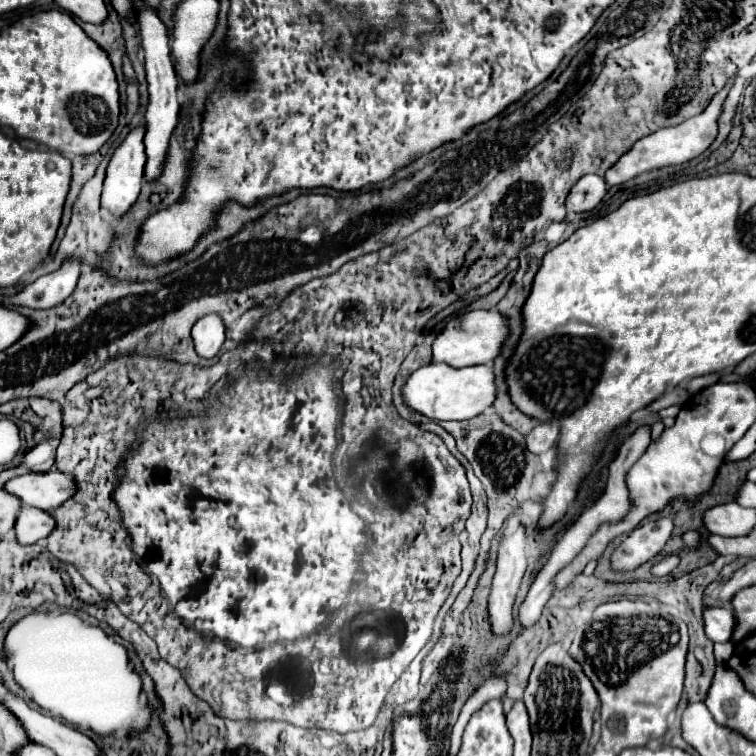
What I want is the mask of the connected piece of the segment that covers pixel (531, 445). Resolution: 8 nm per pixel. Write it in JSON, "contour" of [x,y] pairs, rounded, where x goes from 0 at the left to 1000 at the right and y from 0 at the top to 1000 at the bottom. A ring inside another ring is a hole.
{"contour":[[[716,560],[697,575],[697,594],[708,602],[716,602],[737,586],[737,578],[739,578],[739,562]]]}

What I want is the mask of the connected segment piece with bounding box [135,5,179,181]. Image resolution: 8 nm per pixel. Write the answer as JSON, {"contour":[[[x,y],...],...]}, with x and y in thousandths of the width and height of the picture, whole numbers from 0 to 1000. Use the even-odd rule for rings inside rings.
{"contour":[[[189,7],[187,12],[179,12],[179,25],[187,38],[187,62],[192,67],[192,91],[194,91],[194,107],[197,107],[197,142],[192,152],[192,237],[205,239],[210,234],[210,224],[216,224],[216,213],[221,210],[221,192],[226,184],[226,176],[237,160],[237,136],[234,136],[234,99],[226,78],[224,65],[224,36],[213,28],[213,22],[205,17],[205,12],[197,12]]]}

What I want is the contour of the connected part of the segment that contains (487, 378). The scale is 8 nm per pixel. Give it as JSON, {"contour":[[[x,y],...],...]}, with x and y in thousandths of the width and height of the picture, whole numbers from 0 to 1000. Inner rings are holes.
{"contour":[[[567,480],[562,485],[554,485],[538,499],[530,522],[538,538],[573,557],[615,557],[636,549],[642,541],[652,536],[655,528],[652,488],[647,483],[602,488],[589,480]]]}

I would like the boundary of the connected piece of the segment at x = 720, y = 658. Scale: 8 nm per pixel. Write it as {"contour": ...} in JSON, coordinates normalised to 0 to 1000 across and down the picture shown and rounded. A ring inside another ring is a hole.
{"contour":[[[964,848],[960,851],[946,851],[944,852],[944,868],[950,877],[960,876],[967,866],[970,866],[970,861],[972,860],[972,853],[970,849]]]}

